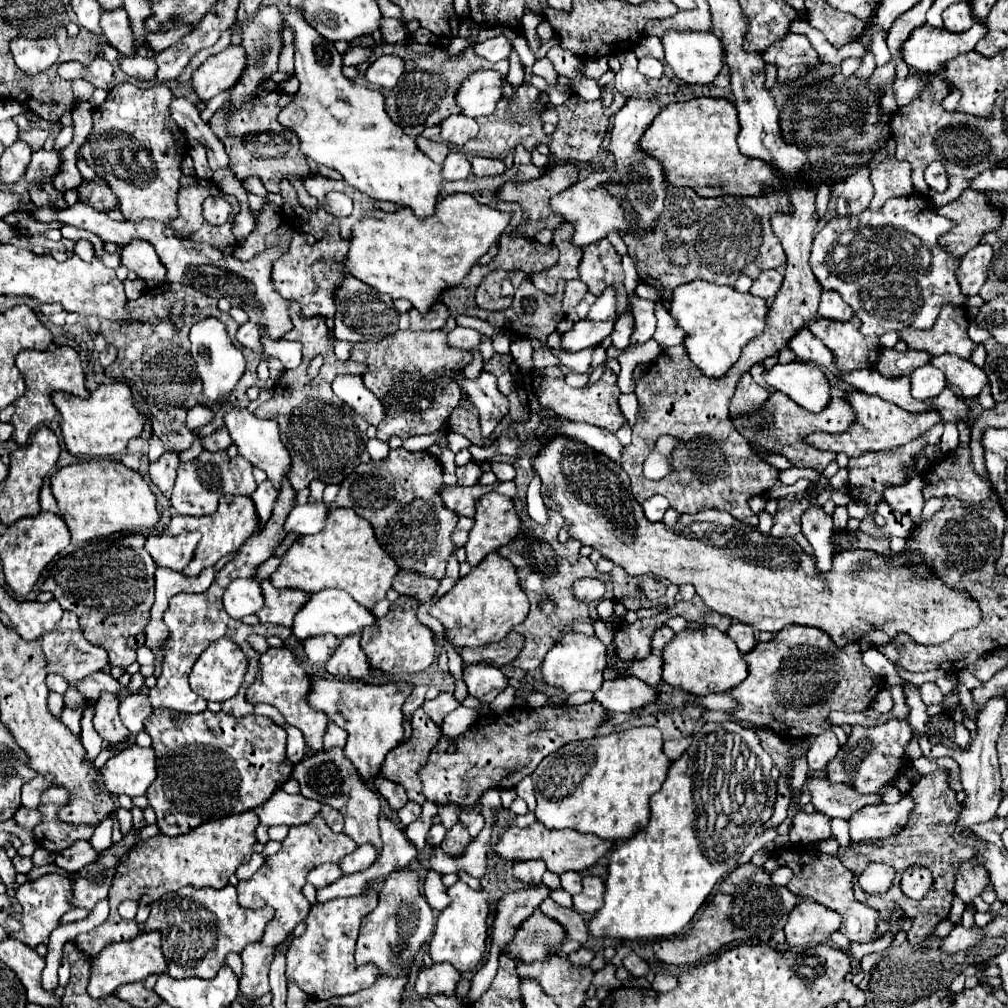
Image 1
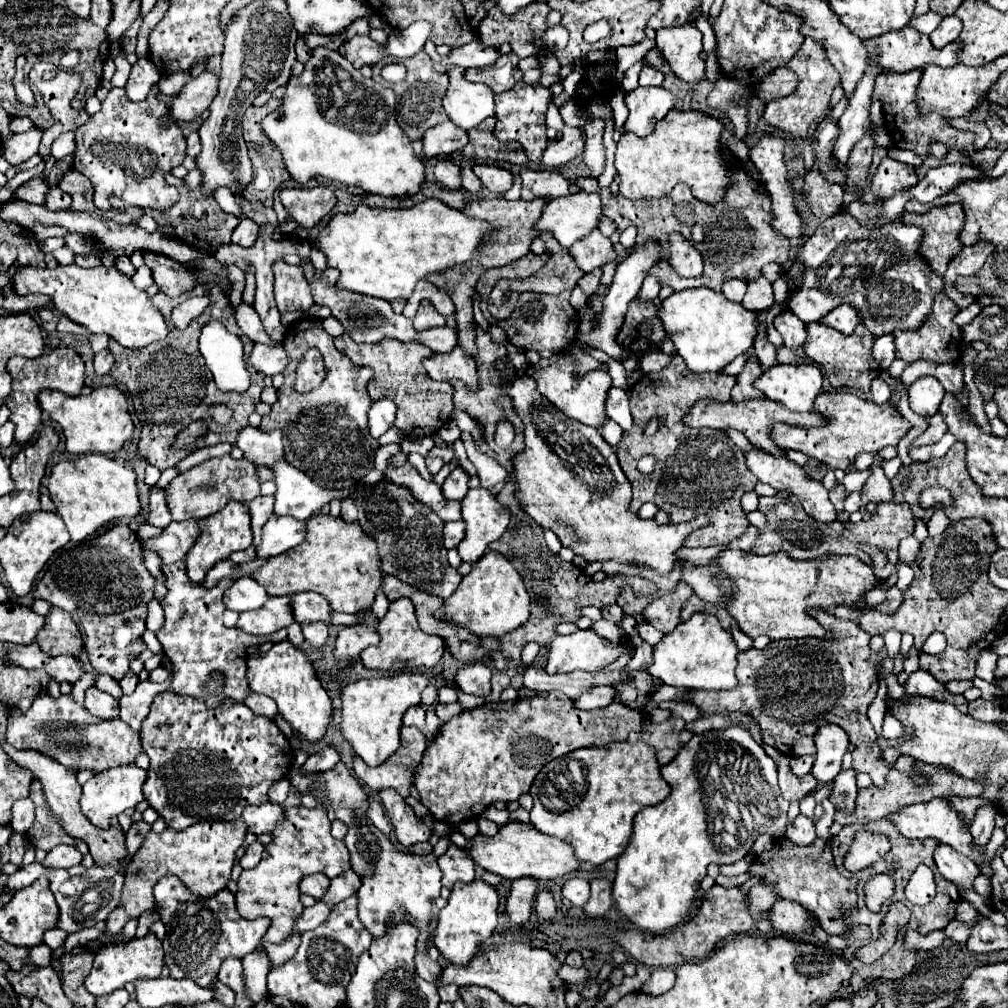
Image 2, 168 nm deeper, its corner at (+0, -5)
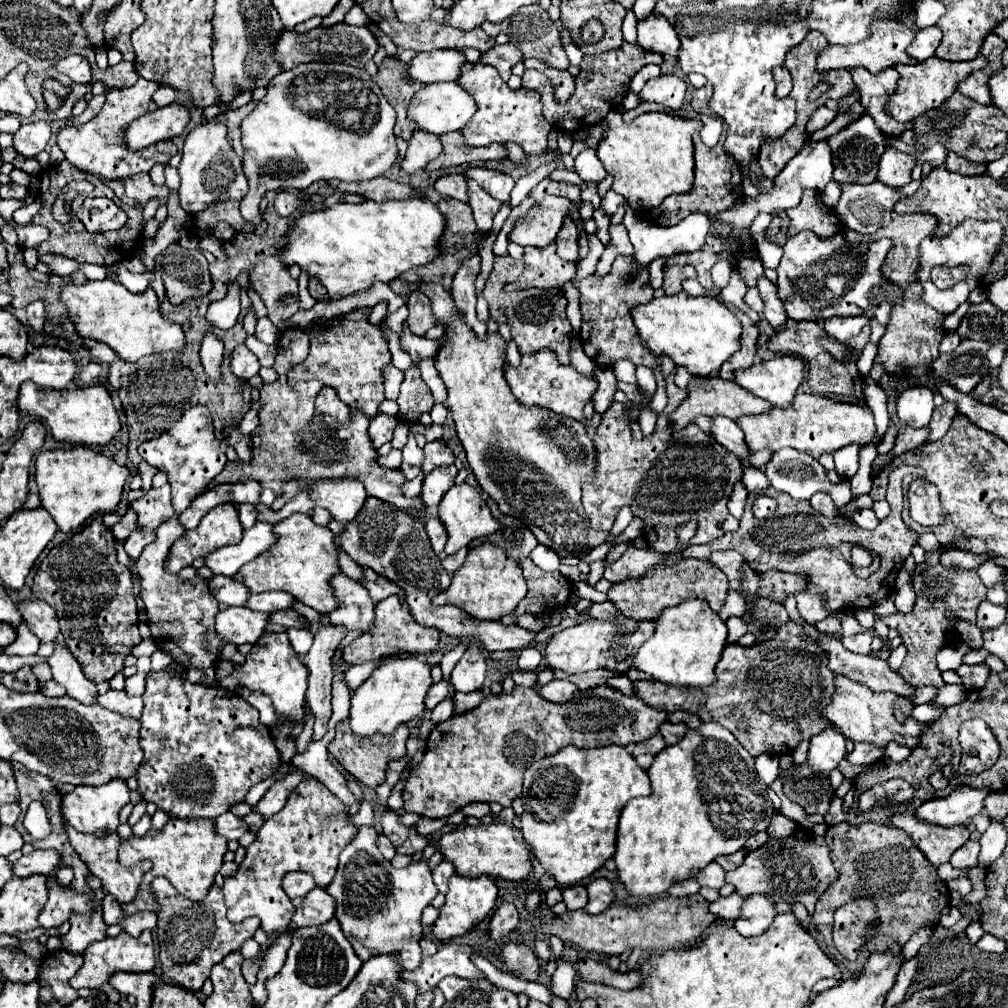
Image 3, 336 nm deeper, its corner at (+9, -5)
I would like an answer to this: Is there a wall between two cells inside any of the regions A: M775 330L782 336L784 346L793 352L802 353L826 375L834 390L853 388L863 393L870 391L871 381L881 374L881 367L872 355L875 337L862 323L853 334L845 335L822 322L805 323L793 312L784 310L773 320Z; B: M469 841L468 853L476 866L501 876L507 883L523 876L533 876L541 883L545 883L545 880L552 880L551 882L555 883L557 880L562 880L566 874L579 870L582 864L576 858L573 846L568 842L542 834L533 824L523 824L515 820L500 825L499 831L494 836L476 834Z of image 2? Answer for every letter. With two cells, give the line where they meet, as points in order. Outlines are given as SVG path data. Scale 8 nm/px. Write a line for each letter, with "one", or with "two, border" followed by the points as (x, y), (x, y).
A: two, border (807, 323), (807, 335), (802, 352)
B: one

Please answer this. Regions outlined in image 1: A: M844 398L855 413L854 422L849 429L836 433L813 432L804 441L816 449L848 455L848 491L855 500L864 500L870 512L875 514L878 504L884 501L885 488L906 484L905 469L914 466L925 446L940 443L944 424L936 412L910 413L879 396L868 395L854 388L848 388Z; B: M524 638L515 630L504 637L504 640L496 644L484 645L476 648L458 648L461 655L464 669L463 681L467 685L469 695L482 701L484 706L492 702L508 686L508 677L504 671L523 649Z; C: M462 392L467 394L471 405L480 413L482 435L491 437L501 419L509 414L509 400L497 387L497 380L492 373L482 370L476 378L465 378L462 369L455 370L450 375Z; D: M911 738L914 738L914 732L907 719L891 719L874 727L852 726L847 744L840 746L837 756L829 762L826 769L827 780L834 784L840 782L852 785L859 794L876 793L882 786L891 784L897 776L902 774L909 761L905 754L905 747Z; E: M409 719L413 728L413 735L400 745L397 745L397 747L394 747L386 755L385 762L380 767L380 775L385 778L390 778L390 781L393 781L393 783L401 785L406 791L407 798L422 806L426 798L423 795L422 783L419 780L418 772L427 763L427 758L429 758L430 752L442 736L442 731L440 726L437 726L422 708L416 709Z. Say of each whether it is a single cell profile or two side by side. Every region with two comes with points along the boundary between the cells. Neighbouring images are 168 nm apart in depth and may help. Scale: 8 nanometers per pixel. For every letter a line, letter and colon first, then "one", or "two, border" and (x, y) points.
A: two, border (940, 422), (905, 444), (880, 451), (866, 451), (850, 458)
B: two, border (464, 664), (487, 662), (503, 669)
C: one
D: one
E: one

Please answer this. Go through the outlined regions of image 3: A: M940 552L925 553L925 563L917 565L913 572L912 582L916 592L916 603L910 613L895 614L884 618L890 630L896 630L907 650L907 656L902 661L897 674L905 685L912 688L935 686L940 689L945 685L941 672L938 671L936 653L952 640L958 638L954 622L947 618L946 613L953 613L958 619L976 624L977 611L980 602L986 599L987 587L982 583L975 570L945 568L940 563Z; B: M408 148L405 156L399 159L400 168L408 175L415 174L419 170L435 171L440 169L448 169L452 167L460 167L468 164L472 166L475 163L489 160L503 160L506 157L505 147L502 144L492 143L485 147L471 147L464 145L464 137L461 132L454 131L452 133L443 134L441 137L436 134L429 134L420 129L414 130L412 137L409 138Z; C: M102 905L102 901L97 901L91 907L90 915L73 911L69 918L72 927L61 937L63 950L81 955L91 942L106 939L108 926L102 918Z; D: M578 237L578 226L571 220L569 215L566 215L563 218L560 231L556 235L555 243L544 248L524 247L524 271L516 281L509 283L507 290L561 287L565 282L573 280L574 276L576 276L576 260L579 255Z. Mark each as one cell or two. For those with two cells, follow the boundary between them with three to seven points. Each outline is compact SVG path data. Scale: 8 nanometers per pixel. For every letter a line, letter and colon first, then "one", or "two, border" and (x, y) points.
A: one
B: two, border (439, 137), (440, 152), (424, 168)
C: one
D: two, border (555, 242), (555, 251), (564, 259), (575, 263)

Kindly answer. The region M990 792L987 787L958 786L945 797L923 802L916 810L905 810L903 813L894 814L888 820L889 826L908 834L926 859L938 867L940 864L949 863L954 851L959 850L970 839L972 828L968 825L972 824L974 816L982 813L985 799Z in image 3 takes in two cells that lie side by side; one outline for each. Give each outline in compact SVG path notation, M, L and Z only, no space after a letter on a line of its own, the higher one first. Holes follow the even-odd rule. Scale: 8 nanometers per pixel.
M958 786L948 795L923 802L917 808L917 818L940 826L971 825L977 814L982 813L985 799L990 795L987 787Z
M905 810L894 814L888 820L890 827L908 834L916 847L935 867L949 863L955 850L959 850L970 839L971 830L968 824L944 827L917 818L915 810Z

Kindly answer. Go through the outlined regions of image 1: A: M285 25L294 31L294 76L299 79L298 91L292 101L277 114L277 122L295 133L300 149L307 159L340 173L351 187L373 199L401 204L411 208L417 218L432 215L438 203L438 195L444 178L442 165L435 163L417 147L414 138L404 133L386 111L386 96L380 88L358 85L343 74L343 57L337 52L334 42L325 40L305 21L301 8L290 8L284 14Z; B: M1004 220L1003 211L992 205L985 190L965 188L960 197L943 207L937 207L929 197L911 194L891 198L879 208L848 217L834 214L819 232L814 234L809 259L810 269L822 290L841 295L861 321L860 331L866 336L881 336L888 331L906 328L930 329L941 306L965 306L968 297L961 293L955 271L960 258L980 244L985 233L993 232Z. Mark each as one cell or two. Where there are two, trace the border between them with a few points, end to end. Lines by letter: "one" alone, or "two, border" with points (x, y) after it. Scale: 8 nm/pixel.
A: one
B: two, border (936, 206), (934, 210), (947, 217), (953, 224), (939, 238), (939, 245), (959, 259)

